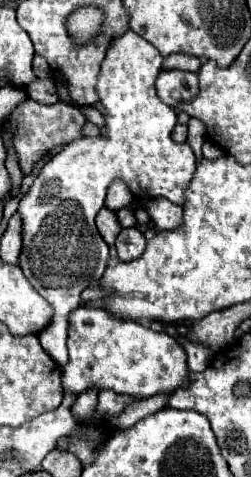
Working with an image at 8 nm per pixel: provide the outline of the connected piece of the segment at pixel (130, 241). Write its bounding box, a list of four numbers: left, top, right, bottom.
[116,227,146,261]

